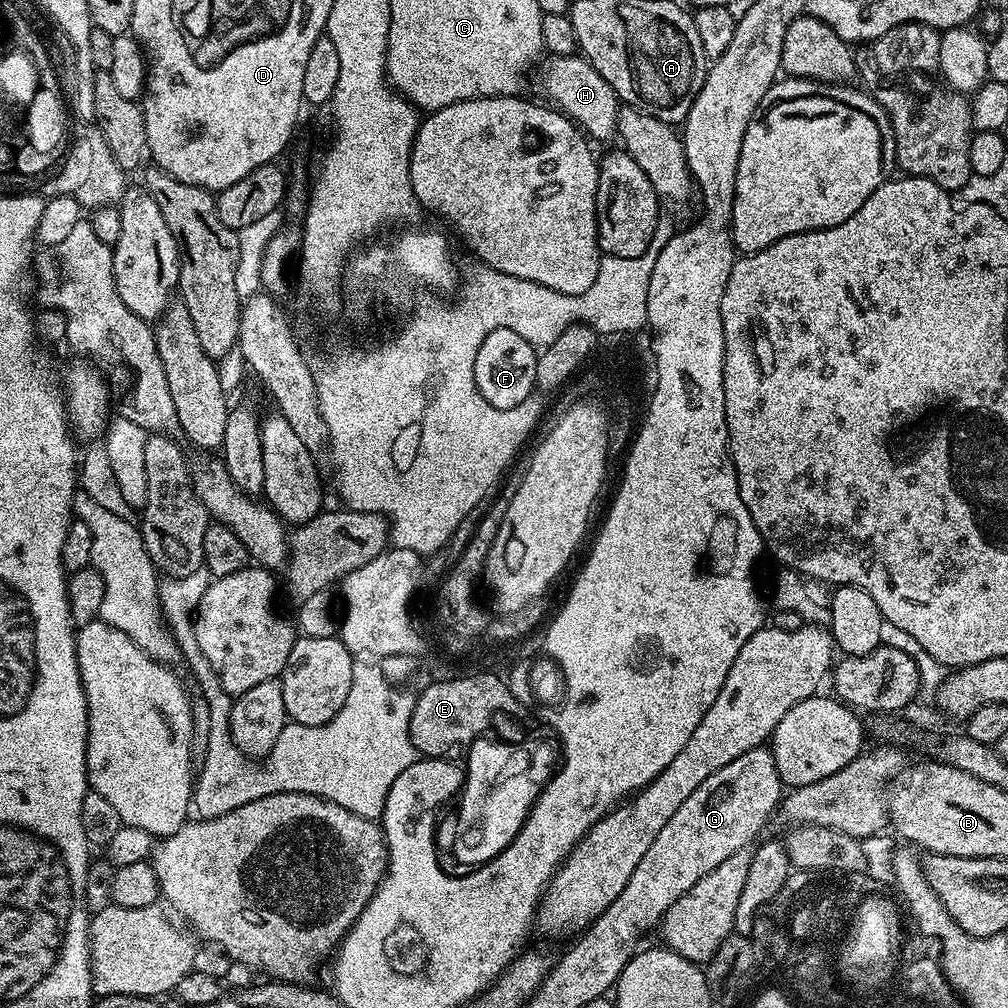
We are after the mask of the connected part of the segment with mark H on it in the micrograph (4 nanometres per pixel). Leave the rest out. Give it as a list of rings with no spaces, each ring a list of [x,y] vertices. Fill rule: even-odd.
[[[549,55],[547,59],[539,68],[541,67],[540,72],[544,75],[544,92],[553,100],[549,101],[573,124],[583,129],[593,141],[613,139],[616,136],[616,123],[622,101],[610,86],[610,82],[606,82],[606,78],[602,78],[602,74],[598,74],[598,70],[594,70],[592,63],[584,59],[583,55]]]

